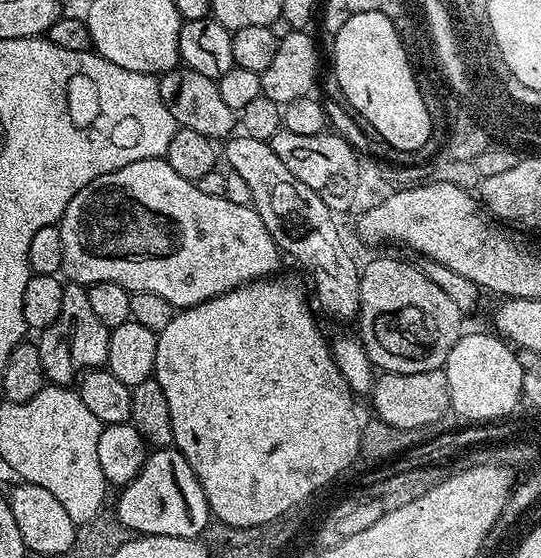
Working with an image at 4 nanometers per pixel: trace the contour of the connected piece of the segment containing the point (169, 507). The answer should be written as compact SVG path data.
M172 446L150 451L139 474L130 484L124 485L120 492L115 516L130 533L196 540L205 527L210 527L207 494L203 494L203 486L195 470L191 470L185 455Z

